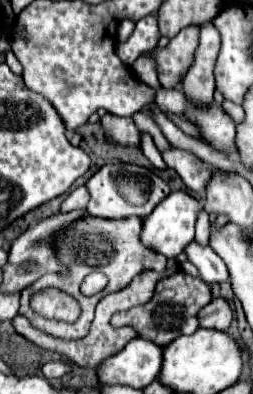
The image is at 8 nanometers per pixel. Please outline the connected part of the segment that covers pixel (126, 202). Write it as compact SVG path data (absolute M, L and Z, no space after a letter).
M117 160L101 166L85 182L85 186L91 194L91 200L85 206L87 214L97 216L97 218L107 218L107 220L119 220L119 218L127 218L127 216L145 218L171 192L169 186L149 168L141 168L137 164L127 164L127 162L117 162Z

